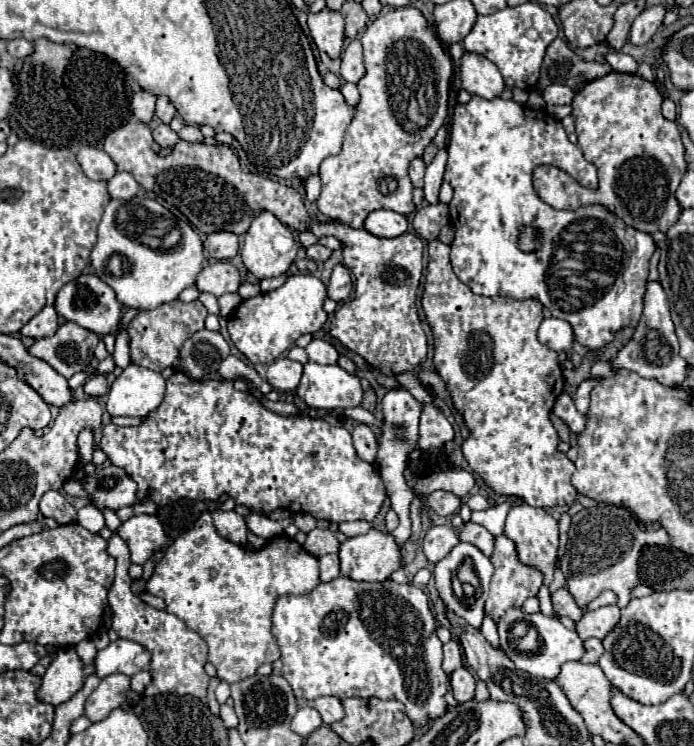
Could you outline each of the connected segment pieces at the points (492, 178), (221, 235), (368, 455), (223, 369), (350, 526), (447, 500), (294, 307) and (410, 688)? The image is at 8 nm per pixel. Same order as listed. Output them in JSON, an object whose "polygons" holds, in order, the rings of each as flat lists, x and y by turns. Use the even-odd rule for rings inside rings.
{"polygons":[[[473,95,467,105,457,105,455,111,453,111,451,137,449,137,447,151,449,151,449,159,447,159,447,169,445,169,445,181,453,187,453,199,449,203,449,217,451,217,451,223,455,227,455,241,451,243,451,265,453,265,455,275,473,293,487,295,487,297,505,295,505,297,513,297,513,299,537,299,537,301,541,301,553,313,553,317,559,317,559,319,571,323,575,339,581,345,587,345,589,349,605,347,607,343,613,341,613,337,615,337,615,333,619,329,623,329,623,327,635,327,639,323,639,317,643,313,643,295,645,295,645,283,647,283,647,273,649,273,649,259,651,259,651,255,655,251,655,241,651,239,651,235,625,225,619,217,615,217,615,213,611,213,609,209,605,209,603,205,597,205,597,203,595,205,587,205,587,207,579,207,575,211,557,211,551,205,547,205,537,195,537,191,533,189,533,169,539,167,539,165,559,167,559,169,567,171,567,175,571,175,579,185,583,185,587,189,597,189,597,169,595,169,595,165,589,163,589,161,585,161,583,151,579,149,579,145,573,145,567,139,567,133,565,133,561,121,557,117,551,117,547,111,533,111,527,105,519,105,515,101,505,101,501,97,495,97,495,99,489,101,489,99],[523,227,537,229,539,239,541,239,539,249,535,249,531,253,523,253,519,249,517,239,519,239,519,233,521,233]],[[217,231,207,235,207,253,211,259,233,259,237,255,237,235,229,231]],[[357,425,353,429,353,443,355,443,355,451,357,455,367,461,367,463,375,463,377,457,377,437,375,433,367,427,367,425]],[[229,355,229,357,221,363,219,375,221,375,223,379,231,379,231,381,235,381,235,379,245,379,245,381,249,381,251,385,257,385,257,389,259,389,261,393,269,393,269,391,271,391,271,385,269,385,265,379,261,379,261,375,255,371,255,367,243,363,243,361,241,361,239,357,235,357,235,355]],[[351,521,351,523,341,523,339,531,345,533,347,537,357,537,357,535,365,535,371,529,369,521]],[[433,491,433,493,425,495,423,501,425,501,425,505,431,507,437,515,445,515,445,517,457,513,459,507,461,507,461,503,463,503,457,495,449,493,449,491]],[[293,275,287,279,287,283,271,293,261,293,257,297,251,297,247,301,243,301,237,311,229,317,229,333,231,333,231,341,235,343,235,347,253,363,271,363,275,361,281,353,285,353,287,349,291,349,295,345,295,341,305,335,305,333,315,333,323,327,327,313,323,311,323,301,327,299,327,287,325,283,315,277,315,275]],[[347,577,319,583,305,595,277,597,271,627,281,649,281,675,299,699,313,701,323,695,333,695,341,701,347,697,397,699,405,705,407,717,419,729,427,729,431,719,439,719,447,713,445,693,449,691,449,675,441,669,443,643,435,629,435,615,421,587,399,585,395,581,357,583]]]}

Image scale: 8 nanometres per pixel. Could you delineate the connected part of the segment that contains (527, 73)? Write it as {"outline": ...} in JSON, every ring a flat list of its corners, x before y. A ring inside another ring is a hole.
{"outline":[[523,3,519,7,507,7,493,15,477,15,477,21,471,33,465,37,465,49,471,53,479,53,493,61,507,83,507,87,519,87,531,91,537,85,539,69,545,57,545,49,557,37,559,27,555,19,539,7,539,3],[529,29,535,29,537,35,531,35]]}

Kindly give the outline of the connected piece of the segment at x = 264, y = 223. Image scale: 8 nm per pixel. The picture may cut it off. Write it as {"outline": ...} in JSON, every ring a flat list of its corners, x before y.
{"outline":[[261,211,253,219,251,227,245,233,245,243,243,243,243,249,241,249,241,257,243,257,245,267,259,279,279,277,289,269,295,255,297,255,297,243,293,239,291,229,287,225,283,225,273,213]]}

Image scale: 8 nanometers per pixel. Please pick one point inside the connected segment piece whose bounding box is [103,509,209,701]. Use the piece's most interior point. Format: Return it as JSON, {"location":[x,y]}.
{"location":[178,654]}

